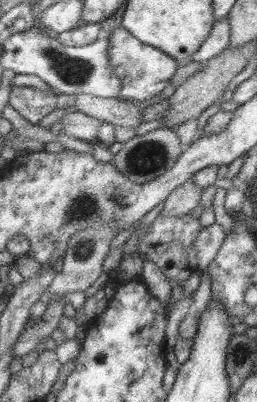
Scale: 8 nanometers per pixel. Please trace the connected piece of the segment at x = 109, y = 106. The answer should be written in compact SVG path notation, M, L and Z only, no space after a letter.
M77 94L75 97L73 106L79 113L112 124L113 127L136 128L142 122L140 118L142 108L138 107L137 103L84 94Z

